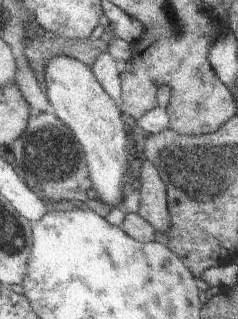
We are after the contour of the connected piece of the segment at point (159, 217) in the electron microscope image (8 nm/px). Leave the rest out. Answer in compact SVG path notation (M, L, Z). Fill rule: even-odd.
M149 161L141 162L139 177L135 183L140 190L137 214L154 230L164 233L171 226L166 210L166 192L157 170Z

